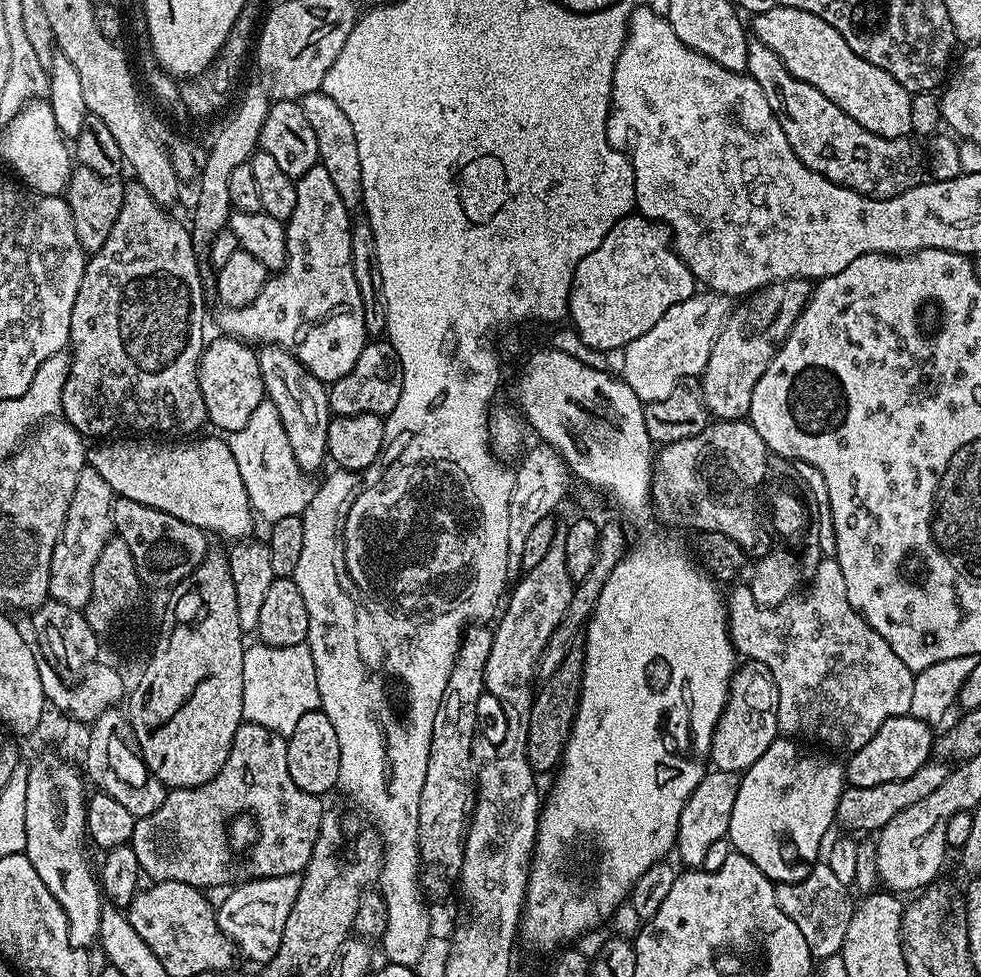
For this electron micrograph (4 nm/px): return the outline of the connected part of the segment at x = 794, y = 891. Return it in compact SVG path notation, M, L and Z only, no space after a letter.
M825 862L814 864L811 874L802 883L777 885L779 908L802 931L813 959L821 960L841 951L853 913L848 893L849 887L838 881Z

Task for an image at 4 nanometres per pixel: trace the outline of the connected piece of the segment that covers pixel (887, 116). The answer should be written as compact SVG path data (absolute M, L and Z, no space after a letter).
M783 6L755 13L751 20L751 35L778 54L794 78L822 90L822 94L826 94L826 98L830 98L830 102L834 102L843 112L850 114L858 126L866 126L866 130L891 140L909 135L913 93L906 91L902 82L890 78L886 70L854 54L854 50L846 46L846 38L842 38L842 34L838 34L830 22L806 10Z

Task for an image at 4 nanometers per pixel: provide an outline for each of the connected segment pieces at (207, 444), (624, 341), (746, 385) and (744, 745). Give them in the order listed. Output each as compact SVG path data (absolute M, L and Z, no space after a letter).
M208 436L205 440L188 438L183 442L160 442L164 444L155 444L152 438L108 438L97 443L100 445L87 453L86 460L90 467L102 474L106 486L110 486L117 497L174 514L174 518L182 518L182 522L190 522L190 526L198 526L205 533L217 532L236 542L253 535L254 513L231 447L227 439L216 436Z
M629 214L623 216L622 219L610 230L610 234L606 234L606 238L602 238L602 242L598 246L598 250L594 250L590 254L586 254L586 258L582 258L582 262L578 262L576 267L576 276L572 280L572 295L568 302L568 316L570 317L571 327L581 336L582 342L586 347L590 347L595 351L615 353L614 350L623 350L630 342L634 342L639 335L646 334L652 326L675 303L684 303L688 298L698 292L698 281L692 275L692 271L687 268L683 260L676 255L675 251L670 247L670 233L662 224L656 223L654 220L647 220L639 214Z
M807 279L781 280L745 299L741 308L731 309L724 328L713 342L709 361L700 376L702 394L709 413L719 420L739 420L747 417L754 387L777 348L790 334L801 310L808 305L813 285Z
M745 659L732 675L728 701L712 735L710 764L717 772L742 774L778 739L778 686L762 662Z

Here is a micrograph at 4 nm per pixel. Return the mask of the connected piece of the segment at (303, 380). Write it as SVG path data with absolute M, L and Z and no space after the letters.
M264 346L259 349L258 355L267 399L277 407L298 465L304 472L312 474L315 468L326 464L328 454L326 434L328 433L330 409L325 381L311 376L299 364L295 356L291 352L287 352L285 348Z

